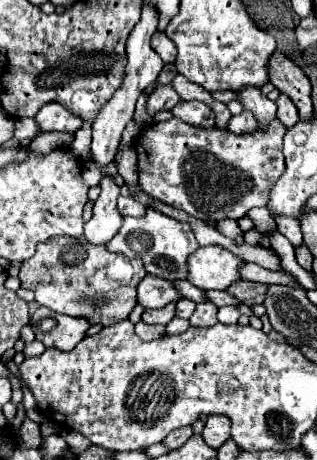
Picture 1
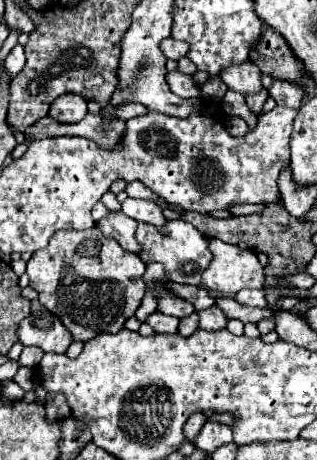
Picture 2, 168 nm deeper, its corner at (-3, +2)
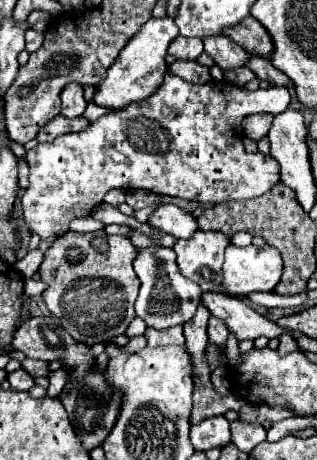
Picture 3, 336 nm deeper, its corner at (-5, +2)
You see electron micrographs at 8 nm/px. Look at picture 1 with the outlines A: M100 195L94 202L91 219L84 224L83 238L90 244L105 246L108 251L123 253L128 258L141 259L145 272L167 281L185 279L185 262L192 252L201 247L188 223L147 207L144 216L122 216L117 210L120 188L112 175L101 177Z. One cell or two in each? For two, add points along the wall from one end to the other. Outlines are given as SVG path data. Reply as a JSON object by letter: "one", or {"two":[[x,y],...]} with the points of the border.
{"A":{"two":[[123,216],[120,220],[119,228],[105,245]]}}

